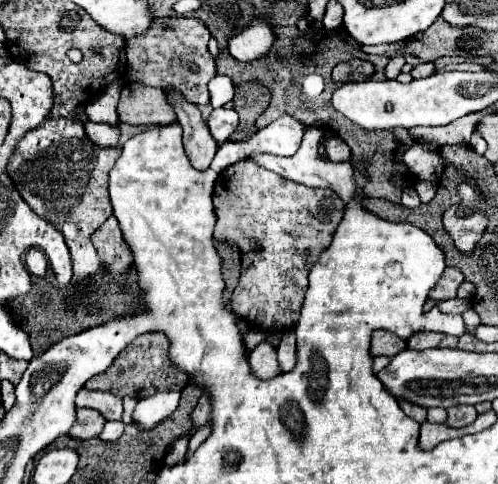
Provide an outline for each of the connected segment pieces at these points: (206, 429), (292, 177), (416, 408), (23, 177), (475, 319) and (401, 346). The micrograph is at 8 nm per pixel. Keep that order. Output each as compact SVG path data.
M205 423L199 431L195 431L195 435L191 437L191 441L189 441L189 451L187 451L187 457L189 455L193 455L195 453L195 449L207 439L211 435L211 423Z
M317 121L317 123L313 123L305 129L303 143L301 143L301 147L295 155L277 157L277 155L267 155L267 153L253 153L253 155L249 155L249 159L253 159L263 169L269 169L269 171L275 171L275 173L283 175L289 181L303 183L303 185L309 185L309 187L329 187L343 199L343 205L347 205L357 195L357 183L353 179L353 167L349 163L333 163L333 161L323 159L317 153L321 139L323 139L323 129L321 129L321 121Z
M399 399L399 405L401 405L401 409L403 409L409 417L413 417L417 423L423 423L423 421L427 419L427 409L423 409L421 405L409 403L409 401L405 401L405 399Z
M55 119L27 131L9 157L6 170L23 201L41 219L61 229L73 257L73 273L77 279L95 275L101 265L91 235L113 215L109 201L109 169L119 155L121 151L115 147L91 143L81 121Z
M469 309L469 311L463 313L463 321L465 321L467 333L475 333L475 329L481 325L481 319L479 319L479 315L473 309Z
M375 331L373 333L373 339L371 339L371 355L373 357L379 357L379 355L393 357L405 349L407 349L407 343L403 339L399 339L395 333L391 333L391 331Z

